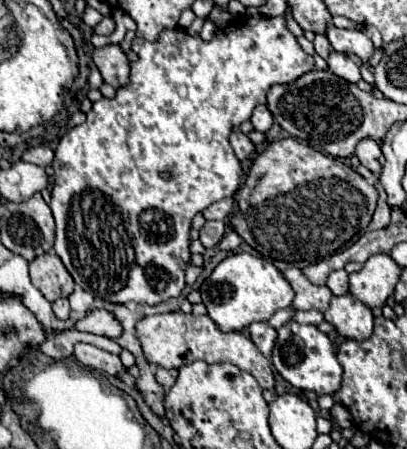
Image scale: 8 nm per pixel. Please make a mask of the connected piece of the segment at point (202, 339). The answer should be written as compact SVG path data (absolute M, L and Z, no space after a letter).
M183 311L153 315L153 317L145 317L137 323L137 333L139 333L139 341L143 345L143 351L145 351L145 357L149 363L161 365L165 369L179 369L197 359L201 359L209 365L211 363L233 363L239 369L251 373L263 389L273 389L273 385L275 385L273 365L253 345L253 341L247 335L243 335L241 331L229 331L229 333L221 331L209 315L197 317L193 313L183 313Z

